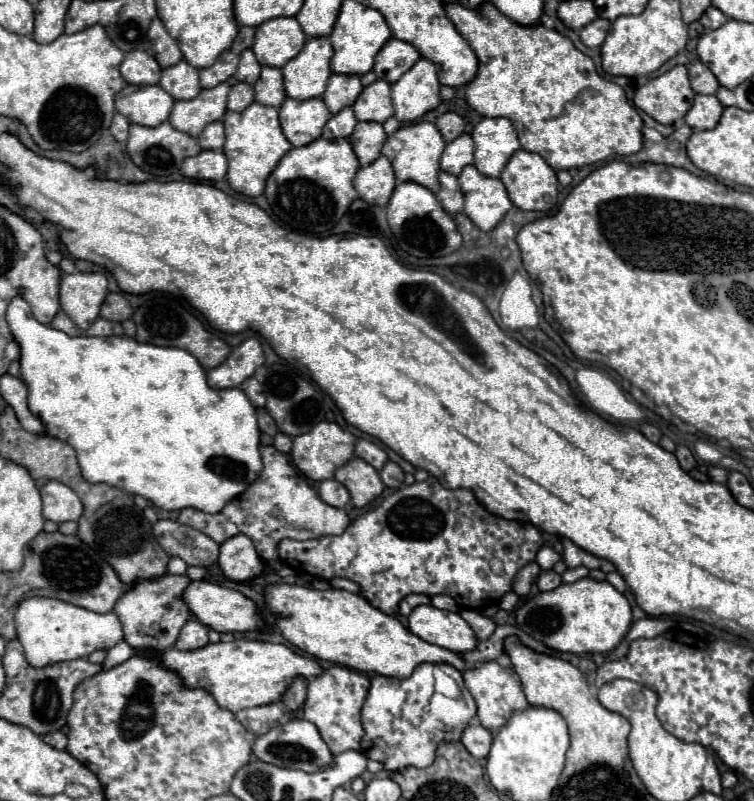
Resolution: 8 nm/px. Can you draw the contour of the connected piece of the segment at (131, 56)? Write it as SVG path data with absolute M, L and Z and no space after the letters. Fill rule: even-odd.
M132 50L126 54L124 62L120 64L120 74L128 84L144 86L144 84L158 84L160 80L160 66L154 56L144 50Z

